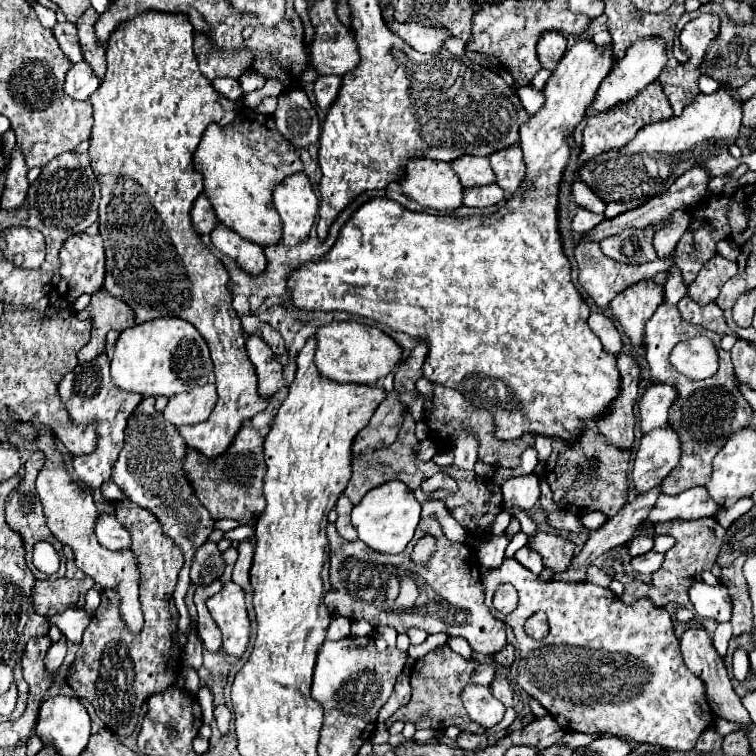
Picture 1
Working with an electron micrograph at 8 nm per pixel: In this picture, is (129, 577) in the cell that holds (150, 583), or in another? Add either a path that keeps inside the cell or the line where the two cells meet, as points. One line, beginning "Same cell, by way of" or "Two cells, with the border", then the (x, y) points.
Two cells, with the border (144, 622), (144, 615), (141, 609), (139, 595), (139, 564), (136, 560), (135, 552), (131, 548)

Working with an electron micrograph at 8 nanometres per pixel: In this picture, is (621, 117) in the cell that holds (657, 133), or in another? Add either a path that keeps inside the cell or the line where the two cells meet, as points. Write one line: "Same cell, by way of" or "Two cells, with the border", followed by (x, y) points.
Two cells, with the border (604, 153), (620, 149), (629, 141), (632, 141), (643, 127), (667, 121), (667, 119), (671, 119), (674, 116)

